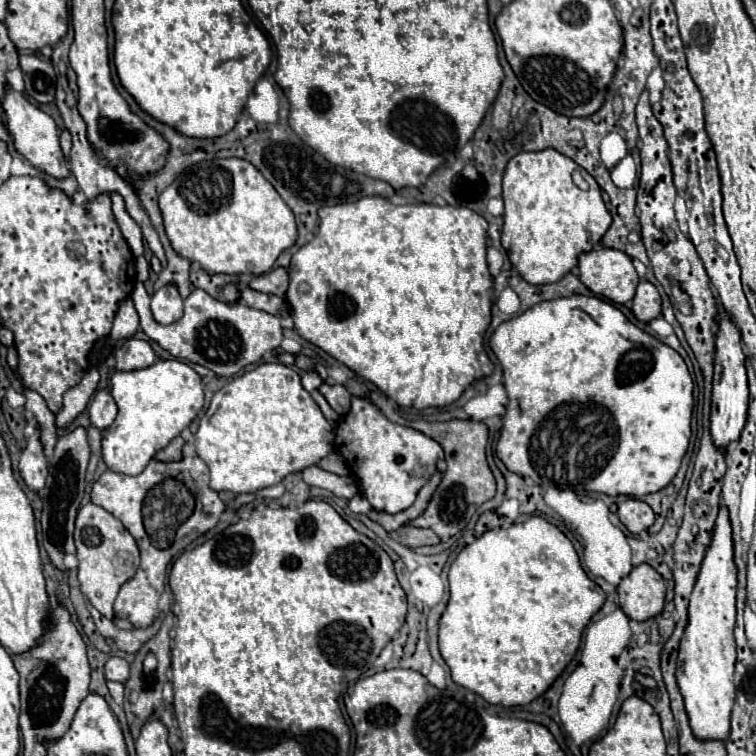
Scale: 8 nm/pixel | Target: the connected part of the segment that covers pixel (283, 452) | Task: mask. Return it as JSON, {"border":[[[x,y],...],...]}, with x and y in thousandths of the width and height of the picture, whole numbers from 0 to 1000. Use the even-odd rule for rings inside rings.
{"border":[[[347,480],[325,491],[320,499],[307,501],[291,517],[283,520],[278,538],[265,554],[257,575],[257,591],[265,607],[278,620],[278,644],[283,649],[336,652],[349,644],[370,639],[381,626],[399,623],[410,615],[421,615],[442,594],[442,565],[429,554],[423,538],[410,520],[399,512],[392,488],[373,480]]]}

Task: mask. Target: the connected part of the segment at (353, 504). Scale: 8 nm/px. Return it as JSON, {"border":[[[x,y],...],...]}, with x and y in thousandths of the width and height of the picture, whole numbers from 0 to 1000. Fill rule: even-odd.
{"border":[[[479,652],[468,655],[468,657],[460,663],[460,671],[463,671],[466,679],[487,679],[487,676],[492,673],[489,665],[487,665],[487,660],[484,660]]]}

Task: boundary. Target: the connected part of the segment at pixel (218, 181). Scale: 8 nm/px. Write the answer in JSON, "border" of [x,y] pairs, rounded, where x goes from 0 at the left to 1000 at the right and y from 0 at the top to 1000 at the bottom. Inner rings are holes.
{"border":[[[280,210],[249,221],[214,253],[209,271],[228,329],[238,340],[265,348],[275,364],[354,361],[368,337],[394,316],[384,274],[323,210]]]}

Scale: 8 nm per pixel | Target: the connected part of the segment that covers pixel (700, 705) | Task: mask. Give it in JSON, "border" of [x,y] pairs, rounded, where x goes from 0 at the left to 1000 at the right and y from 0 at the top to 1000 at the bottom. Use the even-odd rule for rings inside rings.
{"border":[[[960,668],[952,671],[952,679],[944,692],[942,718],[934,726],[918,782],[910,798],[910,827],[899,851],[897,864],[897,885],[894,898],[899,917],[905,922],[907,940],[913,946],[913,959],[918,962],[918,972],[923,978],[960,978],[966,967],[966,943],[971,933],[971,877],[974,877],[974,848],[971,848],[971,824],[974,824],[974,745],[971,745],[971,716],[968,716],[968,697]]]}

